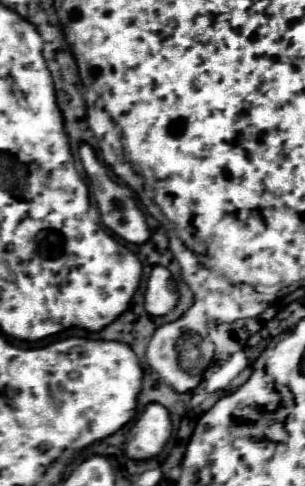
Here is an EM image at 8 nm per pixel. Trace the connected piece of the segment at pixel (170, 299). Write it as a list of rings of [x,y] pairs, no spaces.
[[[153,267],[149,279],[147,279],[147,293],[145,293],[145,309],[155,315],[167,315],[173,311],[179,303],[179,293],[173,285],[171,273],[167,267]]]

